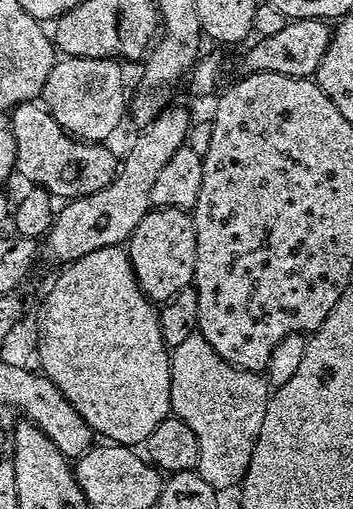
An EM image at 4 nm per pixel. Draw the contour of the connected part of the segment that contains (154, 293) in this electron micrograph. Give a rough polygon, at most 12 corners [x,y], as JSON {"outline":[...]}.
{"outline":[[150,208],[129,236],[139,287],[168,303],[193,284],[195,223]]}

